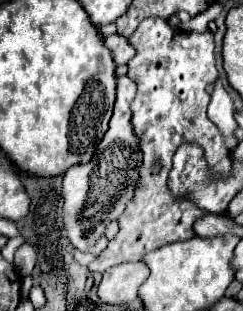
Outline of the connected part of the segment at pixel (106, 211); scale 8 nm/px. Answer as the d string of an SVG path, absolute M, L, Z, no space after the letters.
M129 77L117 79L117 101L115 111L109 121L109 129L101 143L97 145L89 163L75 165L63 173L63 229L71 245L79 251L89 251L99 255L107 247L105 229L111 221L123 213L127 201L133 197L133 191L139 181L143 149L141 137L135 133L131 123L131 103L135 99L135 83Z

